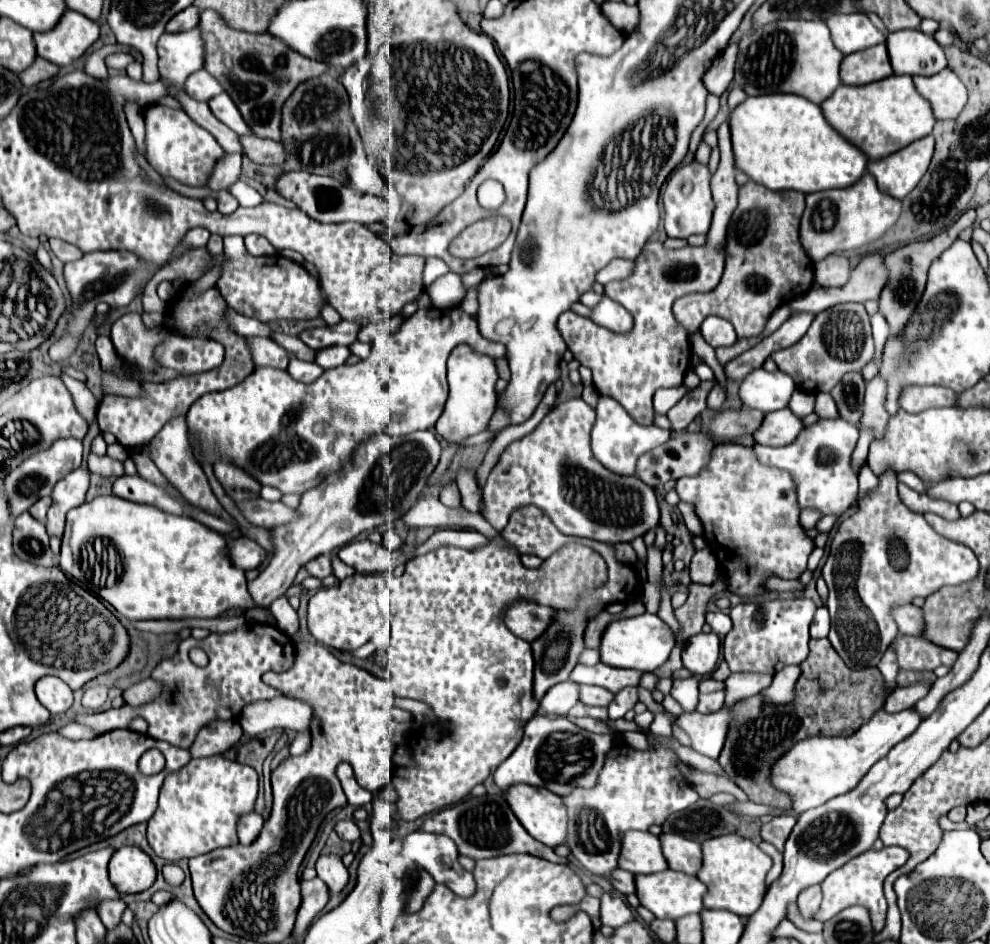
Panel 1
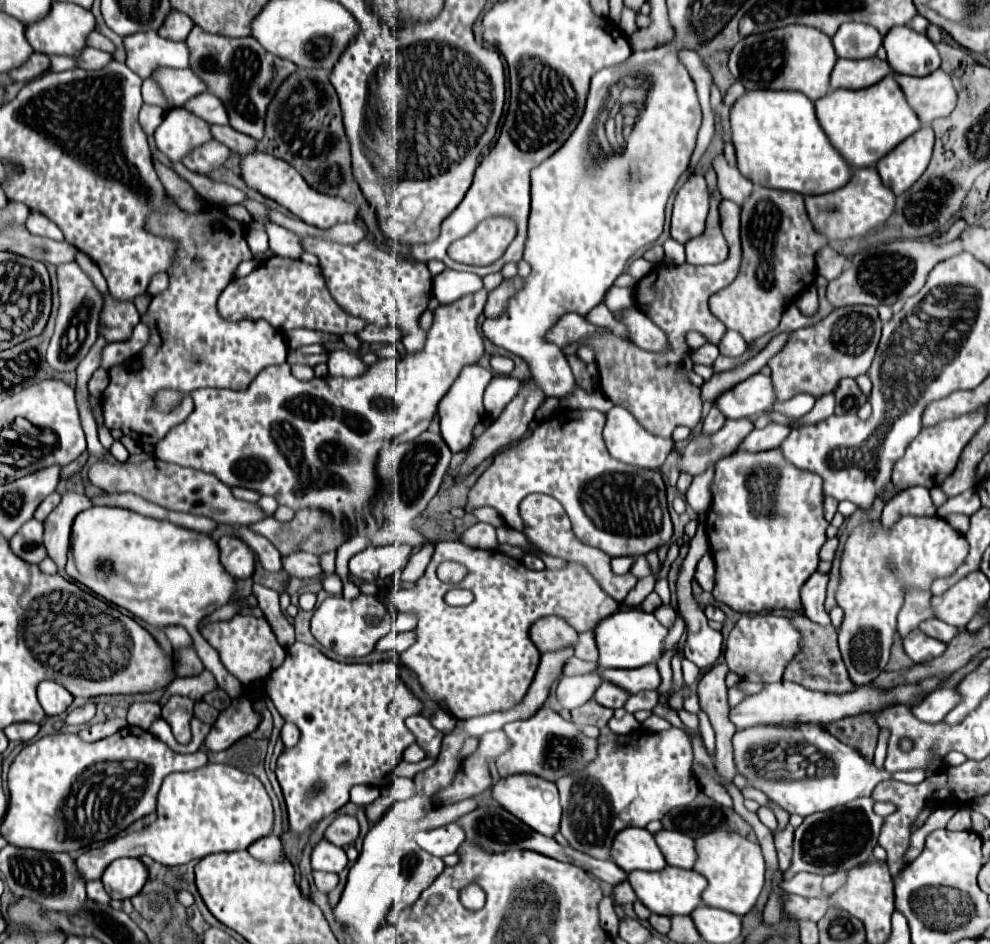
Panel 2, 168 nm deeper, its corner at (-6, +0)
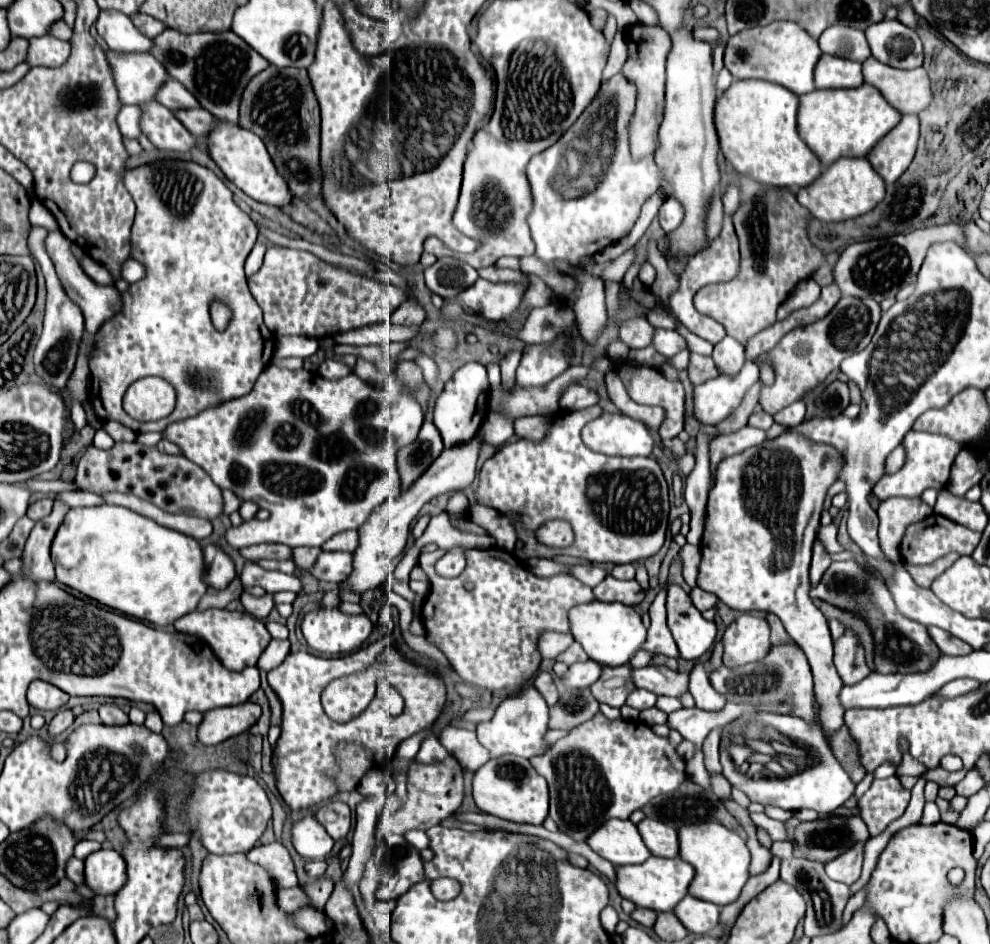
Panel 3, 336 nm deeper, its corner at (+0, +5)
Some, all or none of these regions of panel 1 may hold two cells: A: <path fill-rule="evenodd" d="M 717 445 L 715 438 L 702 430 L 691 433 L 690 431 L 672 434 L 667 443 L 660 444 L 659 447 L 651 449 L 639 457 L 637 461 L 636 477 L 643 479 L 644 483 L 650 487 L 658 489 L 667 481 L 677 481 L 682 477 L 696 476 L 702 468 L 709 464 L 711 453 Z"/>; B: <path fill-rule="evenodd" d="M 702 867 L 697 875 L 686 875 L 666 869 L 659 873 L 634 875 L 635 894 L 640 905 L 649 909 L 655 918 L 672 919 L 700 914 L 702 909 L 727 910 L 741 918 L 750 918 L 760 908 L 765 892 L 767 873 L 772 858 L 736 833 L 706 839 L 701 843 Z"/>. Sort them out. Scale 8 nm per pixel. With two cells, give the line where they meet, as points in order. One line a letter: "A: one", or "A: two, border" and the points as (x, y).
A: one
B: two, border (695, 876), (706, 888), (702, 895), (704, 908)

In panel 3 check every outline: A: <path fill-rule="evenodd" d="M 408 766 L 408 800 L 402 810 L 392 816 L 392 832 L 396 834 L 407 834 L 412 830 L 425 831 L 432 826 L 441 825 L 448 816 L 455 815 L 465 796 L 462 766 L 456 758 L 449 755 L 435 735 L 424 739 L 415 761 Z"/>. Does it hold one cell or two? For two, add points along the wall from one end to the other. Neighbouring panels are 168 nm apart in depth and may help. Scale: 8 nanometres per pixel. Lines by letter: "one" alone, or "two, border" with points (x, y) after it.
A: two, border (449, 755), (434, 764), (425, 765), (415, 761)

